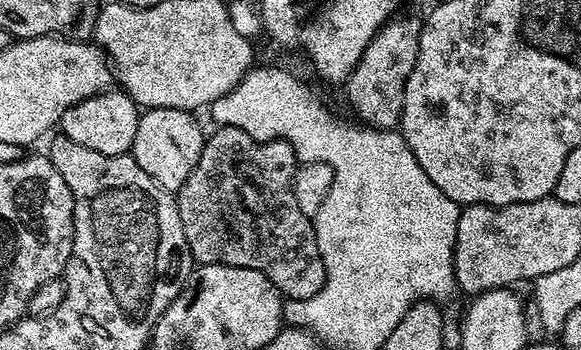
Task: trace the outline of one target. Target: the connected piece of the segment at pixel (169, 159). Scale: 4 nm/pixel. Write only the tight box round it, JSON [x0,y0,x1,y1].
[131,109,206,194]

